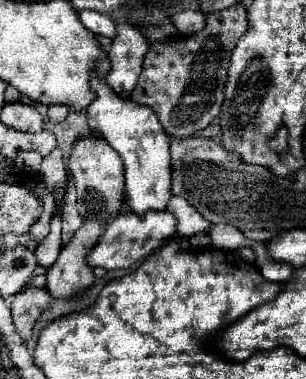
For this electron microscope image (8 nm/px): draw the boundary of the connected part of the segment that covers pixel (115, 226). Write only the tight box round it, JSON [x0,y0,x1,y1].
[88,211,176,269]

